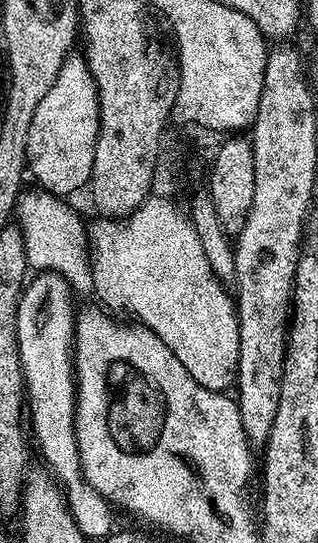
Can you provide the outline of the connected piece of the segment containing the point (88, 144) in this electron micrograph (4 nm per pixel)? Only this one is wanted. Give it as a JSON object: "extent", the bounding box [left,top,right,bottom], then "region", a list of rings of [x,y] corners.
{"extent":[27,54,100,198],"region":[[[72,54],[64,61],[62,70],[58,70],[58,78],[54,82],[54,86],[50,86],[50,92],[46,94],[46,98],[42,98],[42,102],[38,102],[38,110],[34,110],[34,122],[30,122],[28,127],[28,147],[27,147],[27,171],[30,176],[36,180],[35,183],[39,185],[45,192],[53,192],[55,196],[61,198],[71,197],[71,192],[76,192],[80,187],[87,185],[92,178],[92,171],[94,170],[94,146],[98,138],[98,130],[100,129],[100,107],[98,106],[98,94],[96,93],[96,83],[88,69],[88,62],[83,55]]]}

